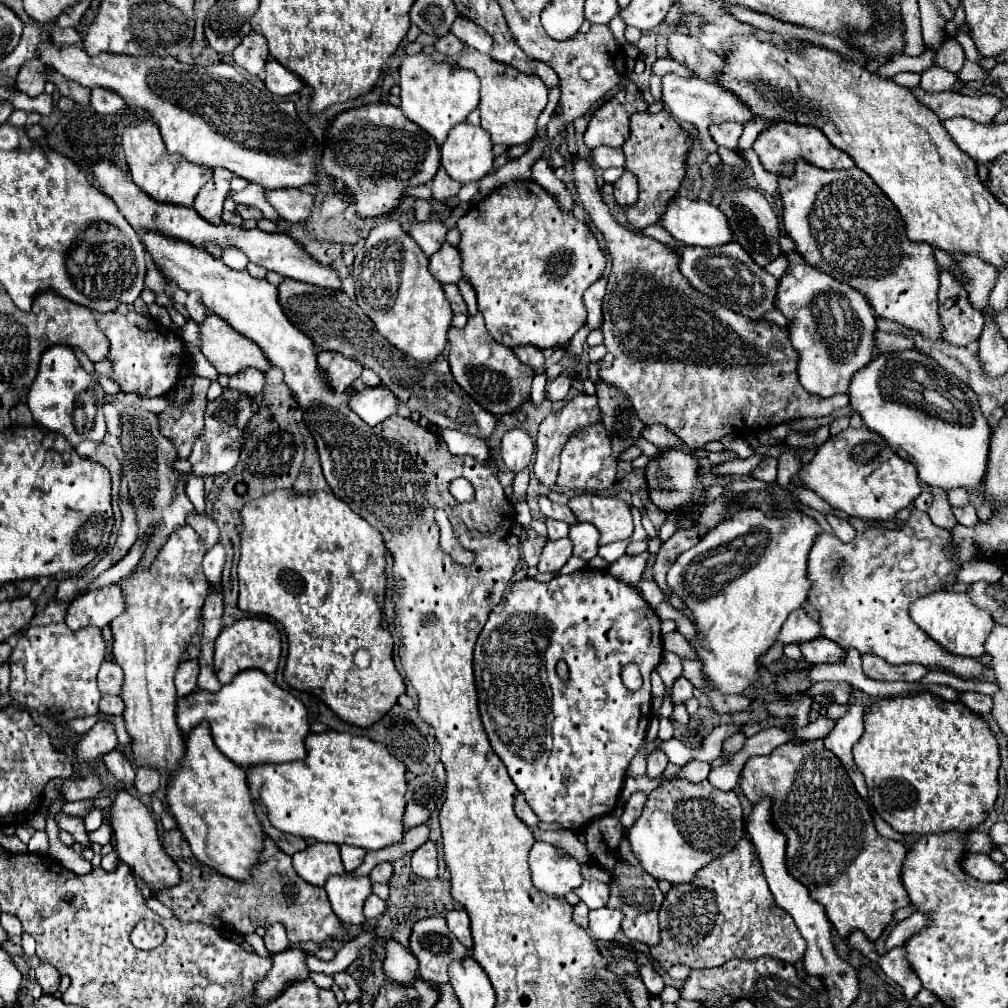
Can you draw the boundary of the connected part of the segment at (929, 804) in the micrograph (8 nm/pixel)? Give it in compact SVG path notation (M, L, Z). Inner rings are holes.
M917 693L917 695L905 695L905 697L885 697L873 703L865 711L865 733L863 737L855 743L853 747L853 757L859 767L859 771L865 775L867 787L869 787L869 797L883 821L887 821L897 833L903 835L927 835L927 833L947 833L947 831L957 831L957 833L969 833L973 831L979 823L985 821L987 813L993 809L999 783L997 783L997 771L999 771L999 747L993 731L989 729L987 721L983 721L979 715L969 711L961 701L945 701L937 695L931 693Z

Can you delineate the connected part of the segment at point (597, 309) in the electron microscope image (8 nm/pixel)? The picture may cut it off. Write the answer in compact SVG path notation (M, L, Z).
M601 277L583 295L583 301L587 307L587 325L591 329L599 329L599 325L601 325L601 315L603 315L601 303L603 303L603 295L605 295L605 285L607 285L607 281L605 281L605 277Z

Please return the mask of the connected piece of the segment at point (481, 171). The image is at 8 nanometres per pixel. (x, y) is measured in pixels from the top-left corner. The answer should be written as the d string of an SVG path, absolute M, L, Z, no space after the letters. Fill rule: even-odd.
M467 121L455 125L441 145L441 165L449 177L469 183L483 179L493 169L491 137L483 127Z

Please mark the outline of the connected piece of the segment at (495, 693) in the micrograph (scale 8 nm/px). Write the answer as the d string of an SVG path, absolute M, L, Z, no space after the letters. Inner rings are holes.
M581 569L577 573L571 575L561 575L561 577L553 577L549 583L541 583L537 579L521 579L517 583L511 585L511 591L503 597L503 601L499 605L495 605L489 613L489 619L477 639L475 645L475 683L477 683L477 693L479 693L479 709L481 709L481 719L483 719L483 727L485 733L491 741L491 747L495 753L499 753L501 761L505 763L509 777L513 779L513 783L517 785L517 789L525 795L529 807L537 813L537 817L545 823L561 823L565 829L569 831L583 831L585 823L609 815L617 803L619 803L619 793L623 789L625 777L627 777L627 767L631 763L631 759L637 755L637 751L641 749L645 735L647 735L647 727L649 727L649 719L651 719L651 683L649 683L649 675L651 671L659 665L663 655L663 637L661 637L661 621L657 617L657 613L649 607L649 603L641 597L641 593L633 587L627 585L619 579L615 579L607 569ZM565 661L567 669L569 669L569 677L567 681L563 681L557 675L557 663ZM629 663L635 663L641 671L643 677L643 685L637 691L629 691L623 681L621 681L621 669Z

